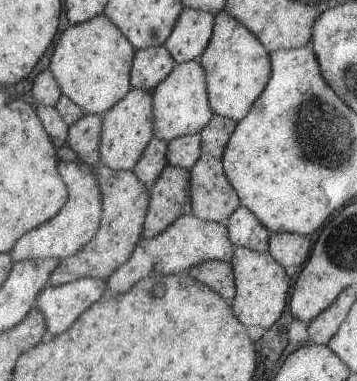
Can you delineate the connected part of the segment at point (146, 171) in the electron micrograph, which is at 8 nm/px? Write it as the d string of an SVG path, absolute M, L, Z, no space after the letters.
M155 137L146 148L142 160L139 161L138 165L134 168L138 177L146 183L146 186L150 189L153 188L153 185L159 180L159 177L162 176L166 166L169 165L169 146L168 141Z

